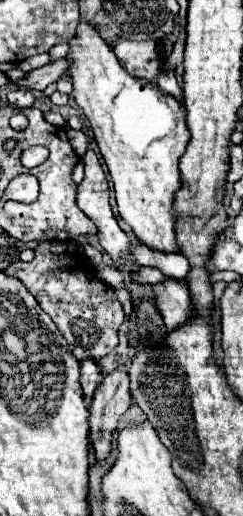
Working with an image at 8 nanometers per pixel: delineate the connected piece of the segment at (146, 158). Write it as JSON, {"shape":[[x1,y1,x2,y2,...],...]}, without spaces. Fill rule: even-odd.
{"shape":[[85,20,79,22,75,36,69,40,69,52,65,56,69,62,67,74,73,84,73,98,77,106,87,116,97,148,111,172,111,180,115,186,117,196,117,208,121,218,133,228,137,238,157,252,177,252,177,240,175,240,175,216,173,216,173,196,181,186,181,174,179,174,179,158,183,156,187,144,189,144,189,128,187,128,187,112,181,106,175,96,165,94,157,84,151,84,149,80,129,76,123,66,119,66,119,60,113,52,113,48,99,36,99,32]]}

